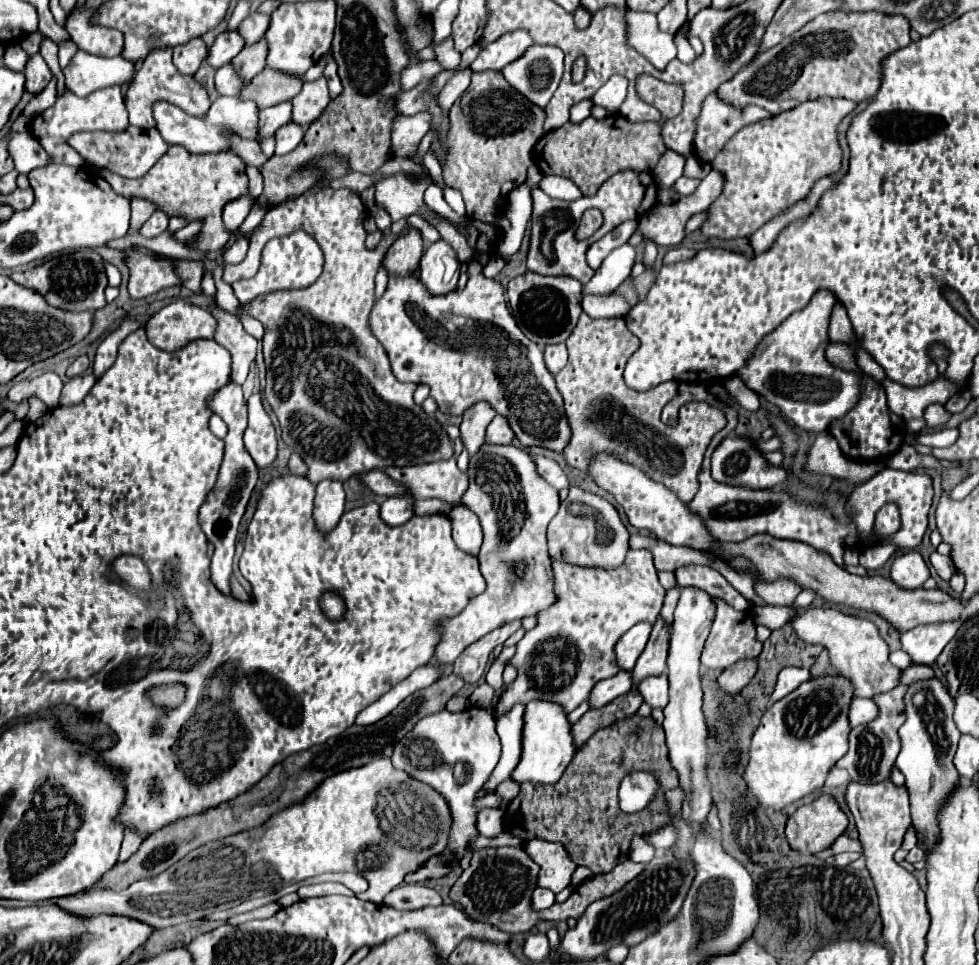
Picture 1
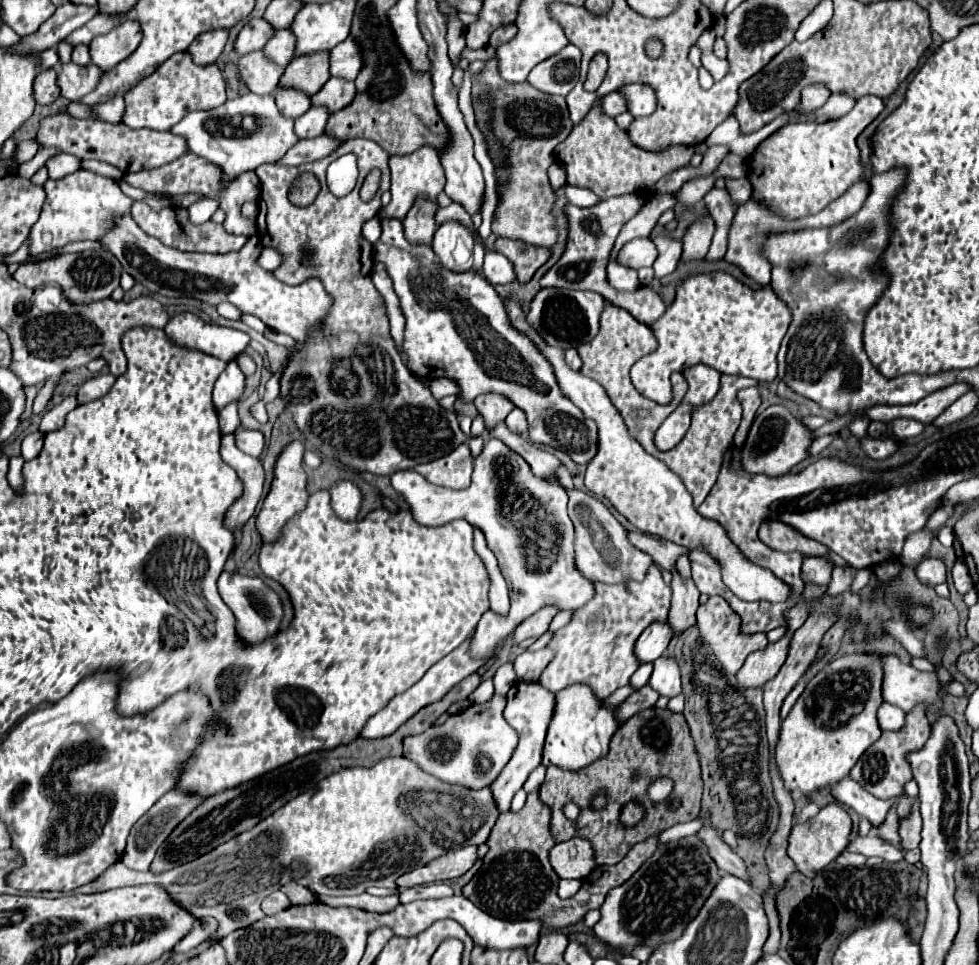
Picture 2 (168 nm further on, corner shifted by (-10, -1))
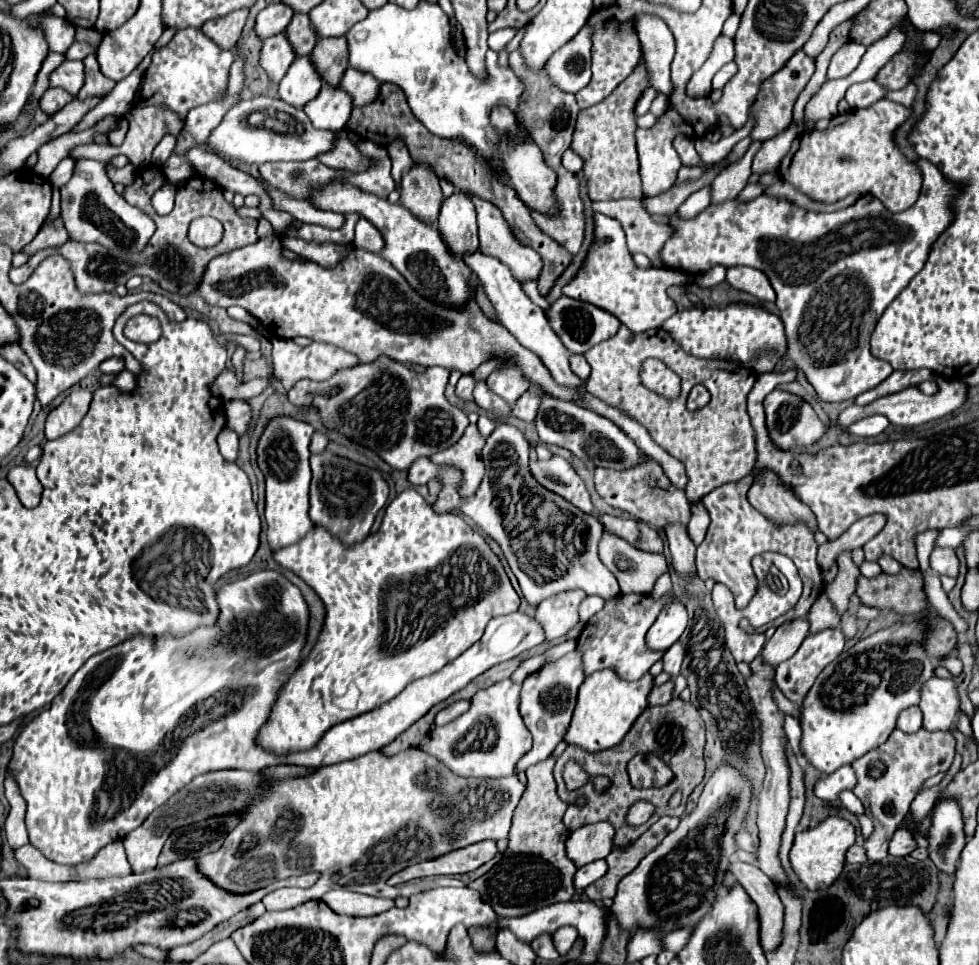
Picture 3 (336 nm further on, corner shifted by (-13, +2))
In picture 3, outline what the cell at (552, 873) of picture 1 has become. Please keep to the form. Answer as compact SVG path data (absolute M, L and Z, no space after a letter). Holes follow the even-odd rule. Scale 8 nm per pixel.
M596 822L578 828L566 840L566 856L576 868L602 860L612 850L612 834L614 830L608 822Z

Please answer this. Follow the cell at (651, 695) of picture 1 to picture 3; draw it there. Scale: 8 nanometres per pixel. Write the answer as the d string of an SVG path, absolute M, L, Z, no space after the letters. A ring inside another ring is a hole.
M676 642L672 648L666 650L662 662L664 662L664 672L670 674L672 678L676 678L680 674L680 664L684 658L684 646L680 642Z

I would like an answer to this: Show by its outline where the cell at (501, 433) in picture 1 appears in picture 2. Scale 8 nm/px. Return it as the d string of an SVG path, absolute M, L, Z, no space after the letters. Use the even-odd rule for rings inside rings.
M517 407L507 415L505 423L507 423L507 427L509 427L511 431L515 431L515 433L519 433L519 435L527 431L527 419L525 419L525 413L523 413L521 409L517 409Z

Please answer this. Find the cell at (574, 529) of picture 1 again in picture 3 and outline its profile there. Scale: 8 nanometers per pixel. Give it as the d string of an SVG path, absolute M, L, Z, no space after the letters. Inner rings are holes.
M606 526L602 530L598 554L602 564L616 576L624 594L652 592L658 576L668 570L664 554L650 554L638 550L616 534L610 534Z

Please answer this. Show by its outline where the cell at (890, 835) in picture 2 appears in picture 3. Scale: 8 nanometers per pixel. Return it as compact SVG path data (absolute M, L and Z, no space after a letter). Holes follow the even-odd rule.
M920 728L914 734L906 734L894 730L888 742L864 754L860 760L852 762L852 768L858 776L858 784L854 794L862 800L866 808L866 816L874 822L874 832L866 840L864 848L869 862L882 862L888 856L888 842L900 822L904 820L910 802L920 792L920 786L926 778L936 776L938 772L946 772L954 760L954 736L950 732L928 732Z

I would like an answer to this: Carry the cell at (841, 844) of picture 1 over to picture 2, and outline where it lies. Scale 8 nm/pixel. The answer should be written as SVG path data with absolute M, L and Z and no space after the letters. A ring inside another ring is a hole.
M867 835L867 837L857 837L857 841L853 839L851 845L847 847L849 851L857 851L865 857L883 857L885 861L901 861L903 859L903 851L893 847L891 843L877 839L875 835Z

